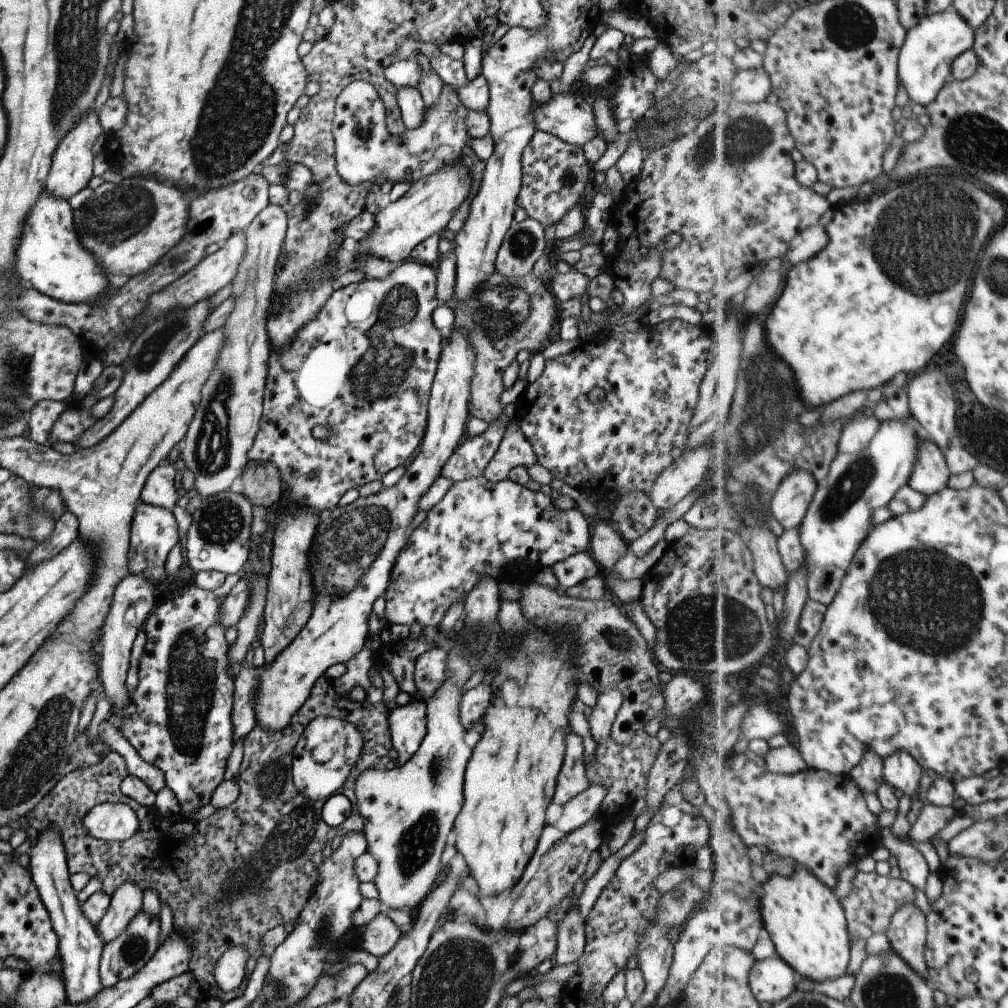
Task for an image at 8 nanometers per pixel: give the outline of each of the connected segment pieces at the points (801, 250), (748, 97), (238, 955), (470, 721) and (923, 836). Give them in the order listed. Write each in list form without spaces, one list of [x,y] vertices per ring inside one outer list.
[[[817,224],[804,230],[791,242],[791,250],[783,260],[788,260],[792,265],[815,258],[827,244],[831,242],[826,226]]]
[[[763,66],[739,71],[734,80],[734,102],[765,102],[772,92],[772,80]]]
[[[231,946],[214,964],[213,978],[219,990],[237,990],[245,978],[245,962],[249,954],[245,946]]]
[[[485,679],[461,696],[457,710],[459,724],[465,728],[465,732],[472,729],[475,722],[480,721],[489,700],[491,700],[491,686]]]
[[[927,802],[915,824],[912,824],[909,836],[915,842],[929,842],[937,836],[947,822],[955,816],[955,807],[938,807]]]

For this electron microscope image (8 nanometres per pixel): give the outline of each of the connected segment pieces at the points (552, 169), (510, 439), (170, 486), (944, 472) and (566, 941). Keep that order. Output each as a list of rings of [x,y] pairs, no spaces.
[[[535,131],[521,154],[521,186],[515,198],[516,208],[524,210],[527,218],[542,225],[557,224],[565,213],[581,203],[587,190],[590,166],[579,146],[567,144],[552,134]]]
[[[512,419],[507,422],[497,450],[487,463],[482,475],[487,480],[500,481],[508,475],[510,466],[521,465],[529,468],[531,464],[535,463],[536,456],[531,445],[524,434],[521,434],[517,422]]]
[[[164,461],[155,466],[145,479],[139,500],[171,511],[175,504],[183,502],[184,497],[185,495],[178,487],[175,468]]]
[[[923,439],[919,446],[919,462],[910,482],[913,490],[933,496],[948,486],[951,475],[944,451],[931,440]]]
[[[571,906],[556,923],[557,944],[553,960],[559,966],[575,963],[575,960],[583,954],[585,946],[584,921],[577,912],[577,906]]]

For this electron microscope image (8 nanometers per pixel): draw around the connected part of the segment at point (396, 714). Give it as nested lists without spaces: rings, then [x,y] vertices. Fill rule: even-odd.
[[[414,697],[388,710],[387,728],[391,747],[397,752],[397,766],[401,766],[411,758],[426,733],[425,703]]]

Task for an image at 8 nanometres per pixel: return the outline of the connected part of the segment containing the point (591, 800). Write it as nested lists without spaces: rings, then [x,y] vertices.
[[[590,784],[583,792],[579,792],[563,804],[557,822],[551,826],[563,835],[583,826],[597,814],[605,794],[605,786]]]

